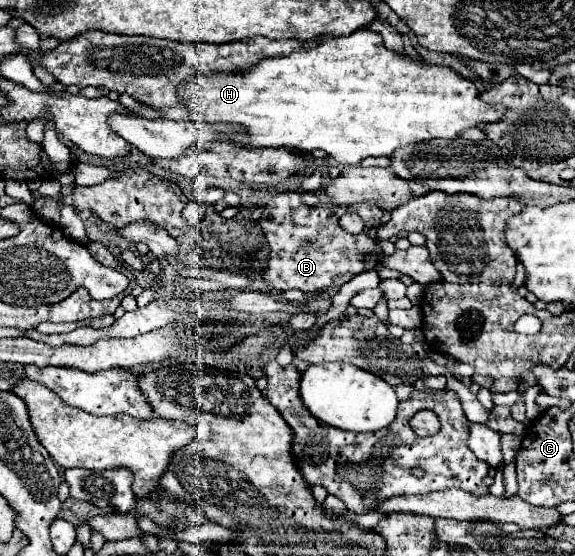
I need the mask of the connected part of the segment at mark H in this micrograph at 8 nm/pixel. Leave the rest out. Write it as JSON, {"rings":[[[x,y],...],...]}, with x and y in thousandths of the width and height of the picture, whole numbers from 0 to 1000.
{"rings":[[[635,50],[621,54],[607,65],[583,65],[583,68],[558,65],[555,79],[544,83],[544,86],[523,86],[523,90],[513,90],[499,101],[475,101],[475,104],[464,104],[464,108],[450,108],[450,115],[440,115],[440,122],[423,126],[423,129],[405,129],[405,133],[402,129],[381,129],[381,133],[367,133],[367,137],[339,137],[329,147],[311,151],[308,173],[325,191],[329,205],[332,205],[329,209],[332,219],[343,219],[350,227],[353,223],[409,223],[409,227],[416,227],[419,234],[405,237],[402,248],[398,248],[398,255],[405,255],[412,263],[423,263],[430,270],[517,266],[517,270],[527,270],[527,273],[544,273],[544,270],[555,266],[555,270],[565,270],[576,284],[583,284],[590,295],[603,295],[603,299],[624,295],[638,281],[680,281],[687,266],[708,263],[715,255],[739,255],[739,252],[750,252],[750,248],[795,248],[805,234],[826,230],[826,227],[837,227],[837,223],[847,223],[847,219],[864,219],[878,205],[875,191],[854,191],[854,187],[840,183],[819,144],[809,144],[805,137],[791,133],[788,126],[781,126],[774,119],[743,119],[743,115],[725,112],[711,101],[683,97],[680,90],[670,86],[670,79],[666,79],[666,72],[656,58],[645,58],[645,54],[635,54]]]}

